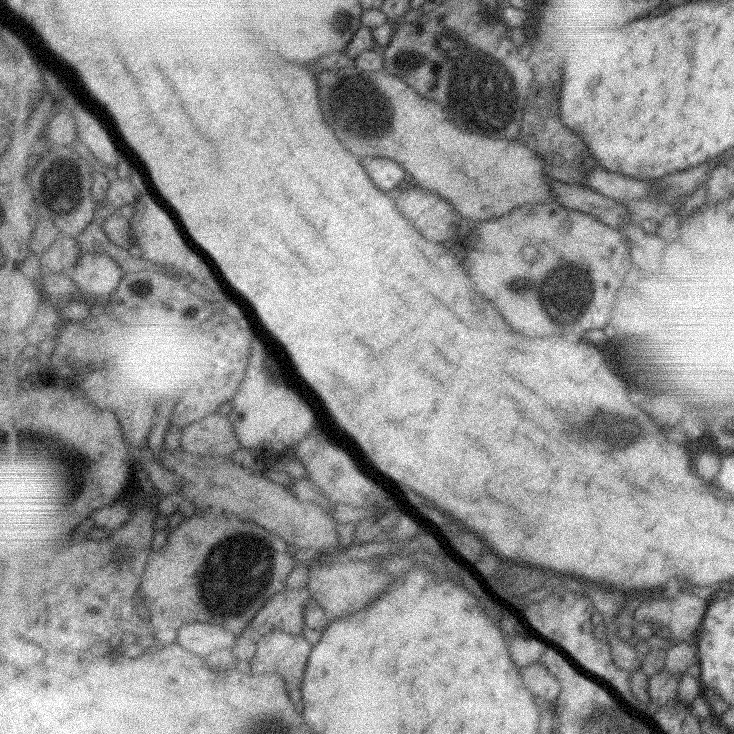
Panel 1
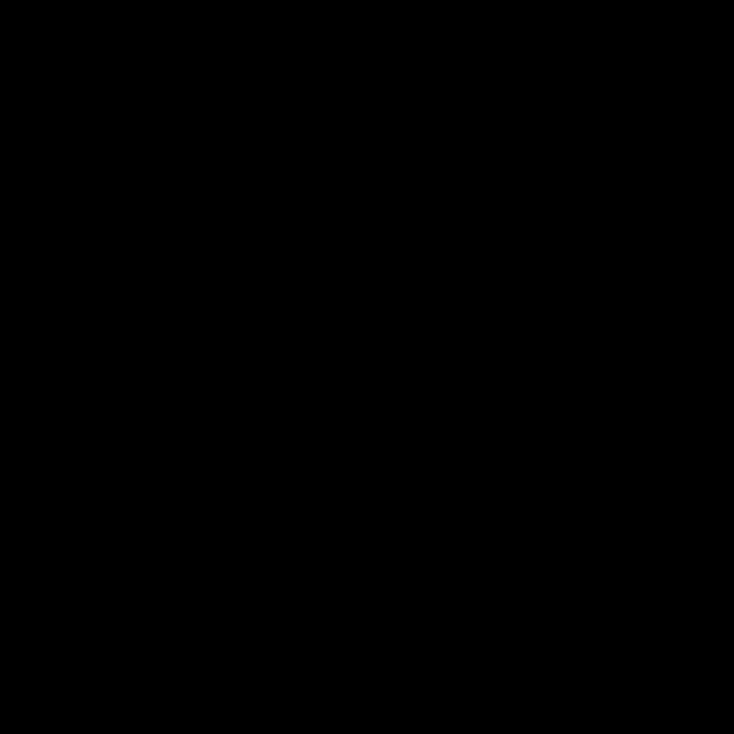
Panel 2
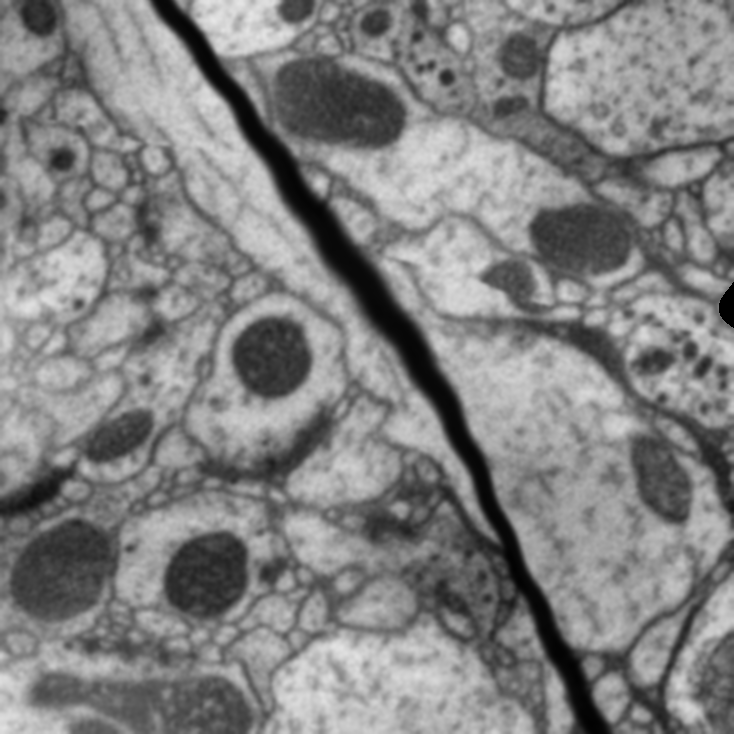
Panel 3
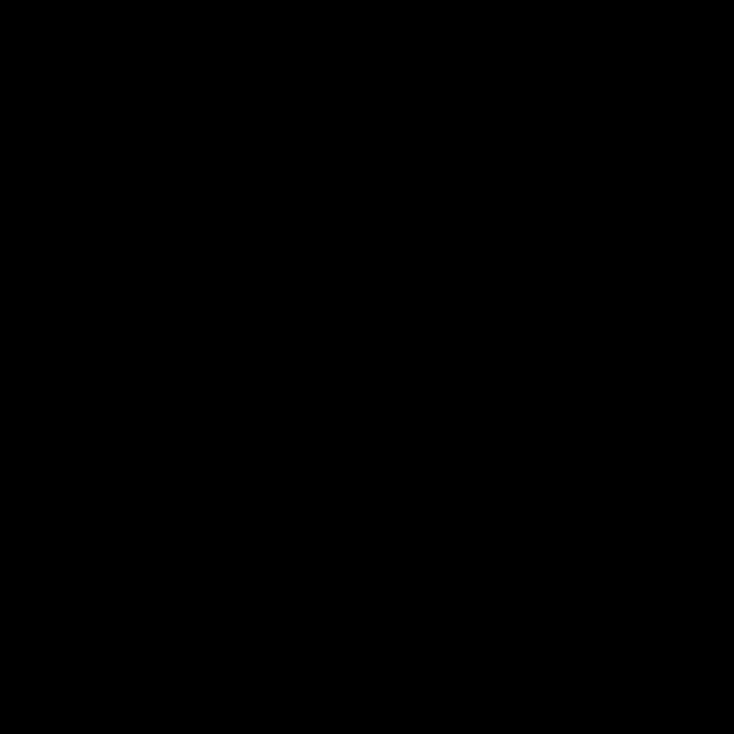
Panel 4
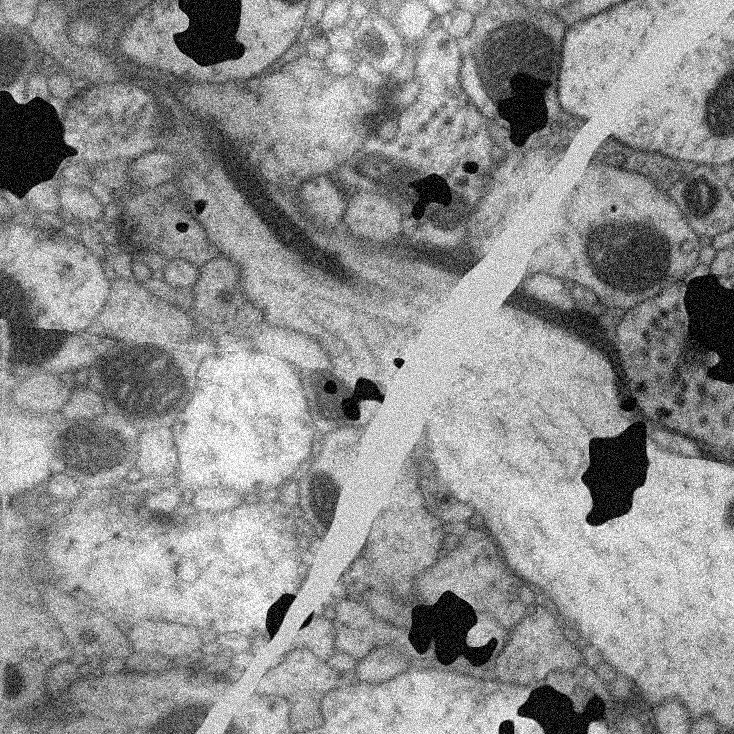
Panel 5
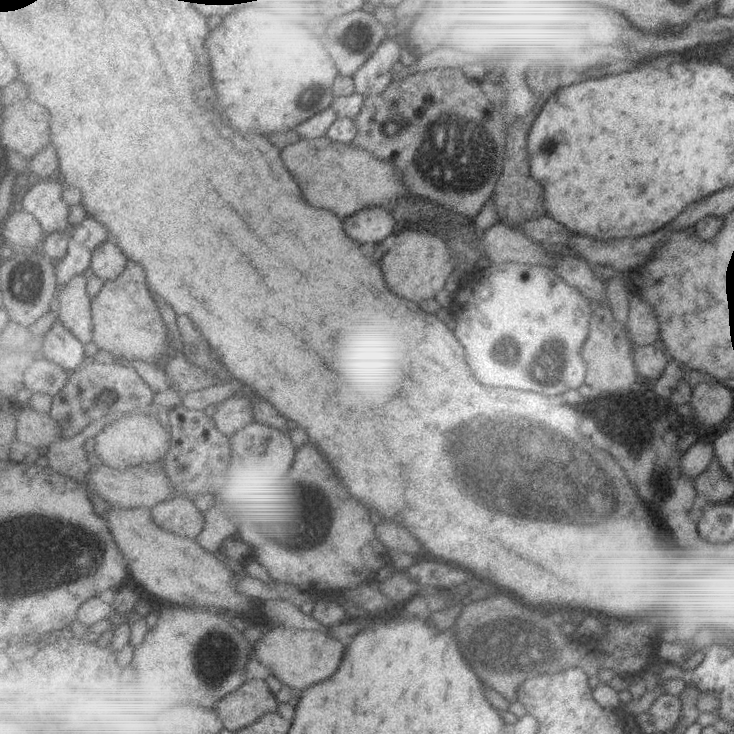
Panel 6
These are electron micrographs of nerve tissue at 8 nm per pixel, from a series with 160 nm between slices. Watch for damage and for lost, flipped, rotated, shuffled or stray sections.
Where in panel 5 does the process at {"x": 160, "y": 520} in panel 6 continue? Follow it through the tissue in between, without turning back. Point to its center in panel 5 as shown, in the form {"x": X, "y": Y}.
{"x": 158, "y": 453}

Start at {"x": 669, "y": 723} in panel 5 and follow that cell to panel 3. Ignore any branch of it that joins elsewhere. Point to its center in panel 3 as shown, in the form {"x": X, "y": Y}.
{"x": 610, "y": 697}

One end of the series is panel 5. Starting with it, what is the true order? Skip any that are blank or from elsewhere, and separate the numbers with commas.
5, 3, 1, 6

